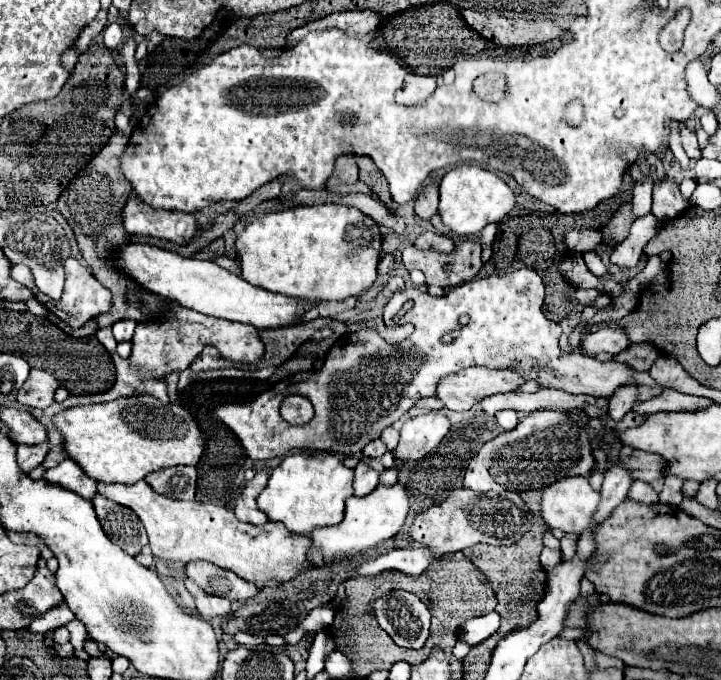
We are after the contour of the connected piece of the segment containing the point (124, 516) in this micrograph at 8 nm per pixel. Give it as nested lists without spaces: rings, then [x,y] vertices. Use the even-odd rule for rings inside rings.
[[[95,496],[93,506],[105,534],[113,538],[127,554],[137,556],[149,544],[145,528],[135,512],[129,512],[129,508],[113,504],[103,496]]]

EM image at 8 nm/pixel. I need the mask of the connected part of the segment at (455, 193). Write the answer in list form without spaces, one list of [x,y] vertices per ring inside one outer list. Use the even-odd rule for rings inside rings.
[[[463,164],[449,170],[439,184],[439,216],[445,226],[461,236],[477,236],[487,224],[501,222],[515,206],[513,190],[491,170]]]

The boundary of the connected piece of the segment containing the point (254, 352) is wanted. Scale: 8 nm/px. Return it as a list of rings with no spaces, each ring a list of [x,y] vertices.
[[[173,302],[165,308],[161,318],[151,322],[139,322],[131,342],[133,342],[133,352],[129,360],[139,370],[139,374],[147,378],[167,376],[173,370],[185,370],[199,356],[199,350],[207,344],[219,348],[221,356],[225,356],[231,362],[255,364],[263,356],[263,342],[259,338],[257,328],[191,312],[187,308],[179,308]]]

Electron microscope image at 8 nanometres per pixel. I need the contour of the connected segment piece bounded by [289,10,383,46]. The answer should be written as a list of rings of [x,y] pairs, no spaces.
[[[351,10],[351,12],[339,12],[339,14],[331,14],[325,16],[321,20],[315,20],[303,28],[297,28],[289,34],[289,42],[291,46],[297,44],[299,40],[303,40],[309,32],[313,30],[325,30],[325,28],[339,28],[347,34],[369,34],[373,30],[377,30],[383,22],[383,16],[375,10]]]

